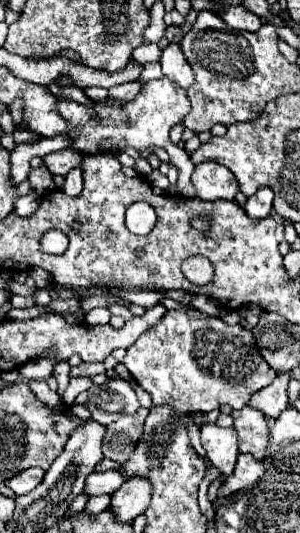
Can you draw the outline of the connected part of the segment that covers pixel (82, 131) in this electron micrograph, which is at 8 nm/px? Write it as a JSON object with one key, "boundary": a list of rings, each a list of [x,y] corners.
{"boundary":[[[160,78],[160,80],[150,80],[142,86],[140,94],[128,102],[128,104],[110,104],[110,98],[106,100],[106,104],[96,104],[96,114],[98,120],[90,118],[88,120],[88,110],[76,102],[70,100],[60,100],[58,102],[58,112],[62,116],[66,116],[66,120],[76,128],[74,132],[66,132],[68,136],[74,138],[74,150],[82,152],[82,154],[106,154],[108,148],[118,148],[124,150],[126,146],[136,148],[136,150],[144,150],[148,146],[160,146],[170,154],[170,162],[180,170],[178,176],[178,192],[186,198],[194,196],[194,186],[190,182],[194,164],[190,162],[188,154],[184,150],[180,150],[176,144],[170,142],[170,128],[180,124],[184,120],[184,116],[190,112],[190,100],[186,96],[186,90],[178,88],[174,82]]]}

